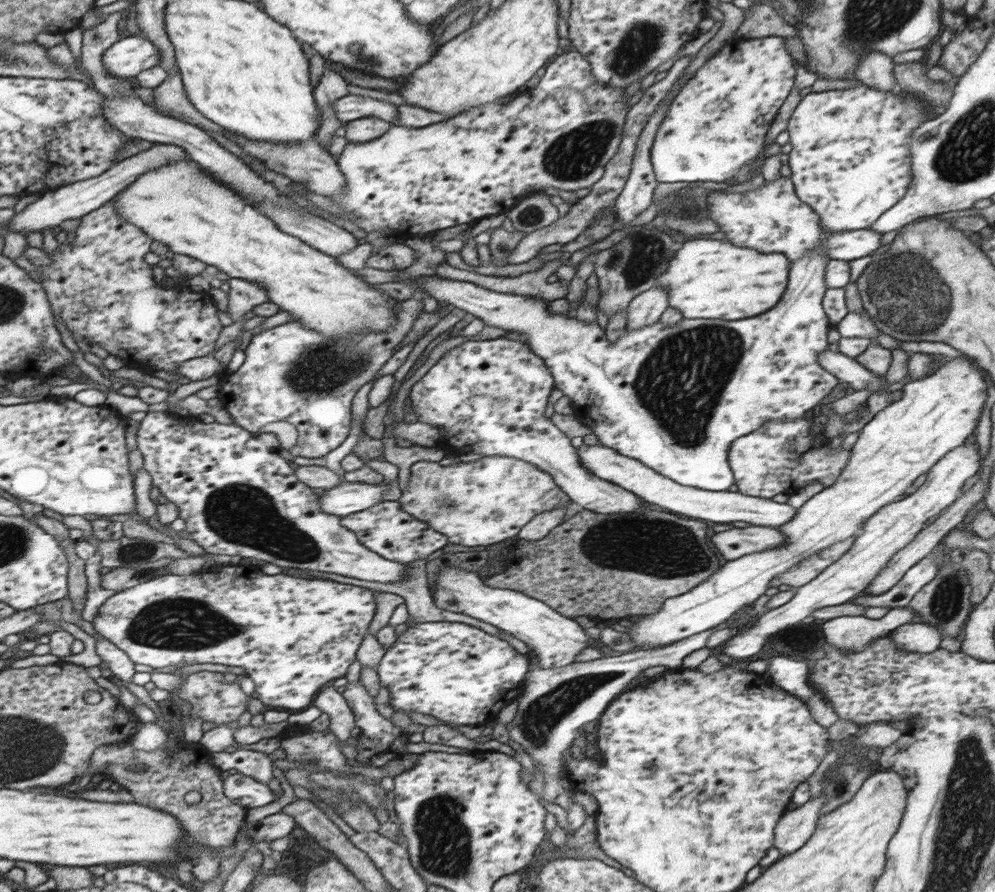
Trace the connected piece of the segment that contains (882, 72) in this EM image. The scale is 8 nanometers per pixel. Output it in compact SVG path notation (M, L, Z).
M873 51L858 62L854 72L855 78L870 88L891 92L892 87L897 83L896 77L894 77L894 66L892 59L886 54Z

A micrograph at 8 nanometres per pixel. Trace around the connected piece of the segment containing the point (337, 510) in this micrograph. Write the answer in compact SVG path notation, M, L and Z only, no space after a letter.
M346 480L336 487L324 490L319 496L320 512L336 516L351 515L373 507L374 504L384 501L383 495L388 490L388 484L351 483Z

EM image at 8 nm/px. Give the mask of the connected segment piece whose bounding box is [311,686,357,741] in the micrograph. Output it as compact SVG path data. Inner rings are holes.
M333 686L322 688L313 698L311 705L320 708L324 714L330 716L330 732L336 738L345 741L348 737L354 736L357 732L354 713L346 701L346 697Z

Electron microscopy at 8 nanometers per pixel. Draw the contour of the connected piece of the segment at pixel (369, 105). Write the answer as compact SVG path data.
M352 94L339 98L332 105L343 123L372 116L386 120L392 126L398 125L398 106L384 100Z

